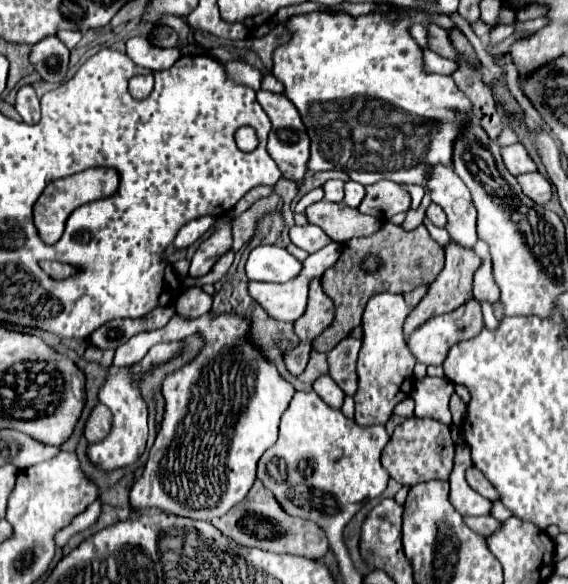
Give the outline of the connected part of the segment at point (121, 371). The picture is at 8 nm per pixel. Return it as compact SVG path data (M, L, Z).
M182 341L159 343L154 345L145 357L131 368L119 368L114 365L108 368L106 381L98 390L98 400L100 403L106 404L110 408L112 416L114 416L112 430L102 442L88 444L88 448L86 448L86 454L88 454L90 462L98 470L112 472L116 468L124 468L124 466L130 466L130 464L138 462L138 458L142 456L142 452L146 448L146 436L148 436L148 424L146 424L148 406L146 406L146 400L140 394L140 382L144 380L144 376L150 370L154 370L154 368L158 368L158 366L162 366L162 364L166 364L172 358L178 356L183 347Z

